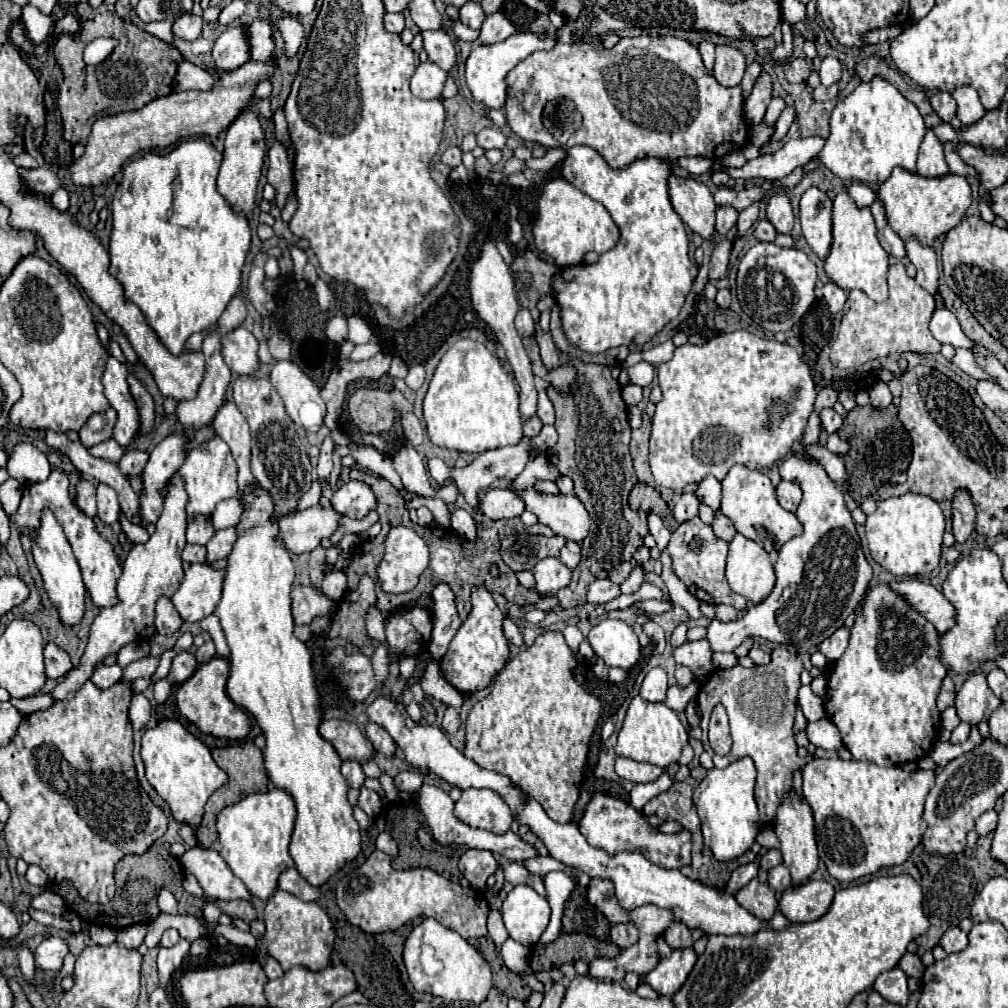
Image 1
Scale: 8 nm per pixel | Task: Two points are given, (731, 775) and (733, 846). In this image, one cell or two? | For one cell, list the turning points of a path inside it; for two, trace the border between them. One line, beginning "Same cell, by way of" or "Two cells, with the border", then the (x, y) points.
Same cell, by way of (728, 819)

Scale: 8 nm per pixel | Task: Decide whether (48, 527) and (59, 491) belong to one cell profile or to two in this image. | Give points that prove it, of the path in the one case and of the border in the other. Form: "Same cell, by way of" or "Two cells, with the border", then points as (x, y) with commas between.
Two cells, with the border (30, 536), (39, 526), (42, 510), (49, 508), (61, 524), (67, 541), (69, 541), (77, 558), (87, 593)

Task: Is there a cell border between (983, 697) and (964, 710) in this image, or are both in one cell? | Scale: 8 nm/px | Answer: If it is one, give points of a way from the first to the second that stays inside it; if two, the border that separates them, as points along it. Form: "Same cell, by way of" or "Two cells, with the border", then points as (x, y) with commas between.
Same cell, by way of (980, 701)

